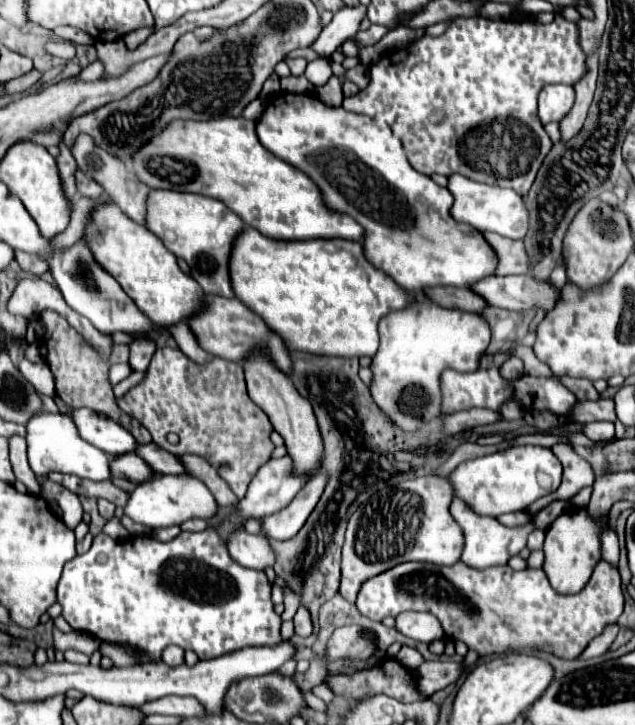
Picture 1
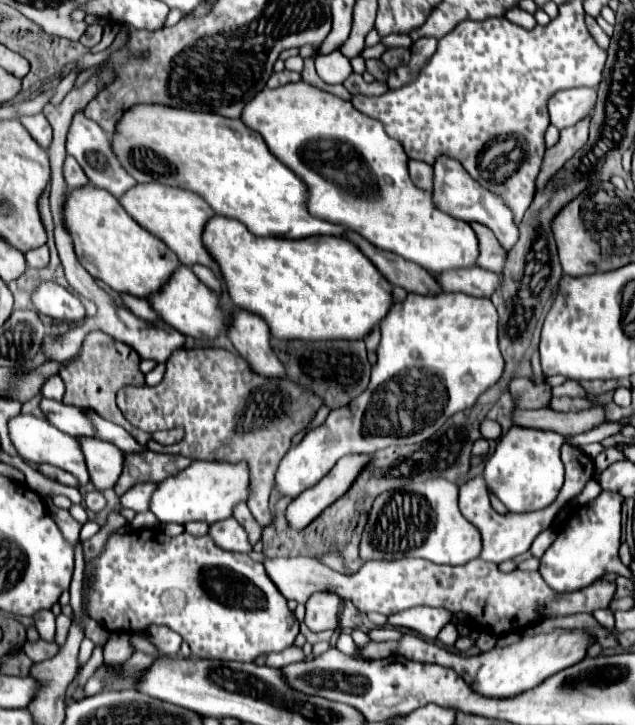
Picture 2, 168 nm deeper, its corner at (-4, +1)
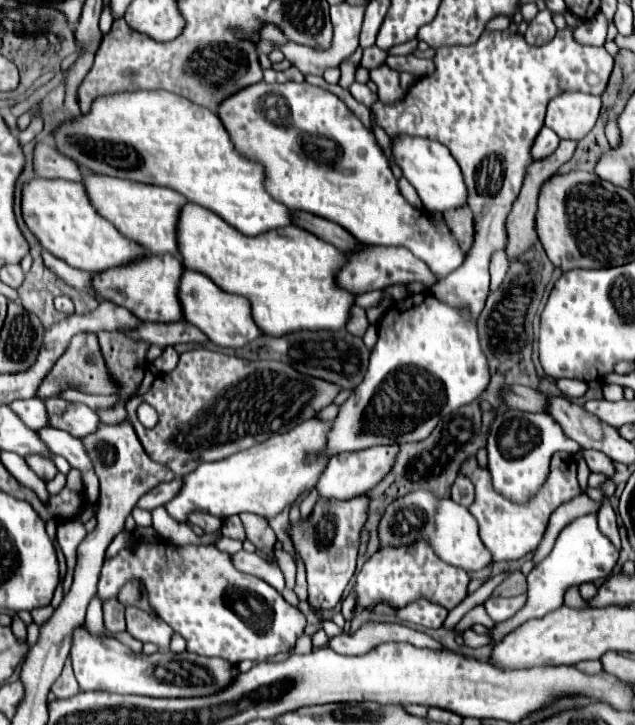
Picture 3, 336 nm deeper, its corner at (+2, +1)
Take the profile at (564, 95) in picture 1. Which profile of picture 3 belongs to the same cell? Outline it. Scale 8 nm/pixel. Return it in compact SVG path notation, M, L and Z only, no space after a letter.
M562 91L548 103L546 127L550 127L560 139L580 141L600 113L600 97L582 91Z

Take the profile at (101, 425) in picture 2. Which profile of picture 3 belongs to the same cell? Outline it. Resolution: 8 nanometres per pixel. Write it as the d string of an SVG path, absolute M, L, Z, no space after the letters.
M58 397L46 401L48 401L48 413L52 417L52 427L64 429L76 437L86 437L98 431L100 419L96 411L92 411L88 405L68 403Z

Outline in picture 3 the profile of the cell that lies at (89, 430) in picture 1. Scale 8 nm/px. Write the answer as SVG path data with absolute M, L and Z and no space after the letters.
M32 397L32 399L24 399L24 401L14 401L12 403L12 409L14 413L26 421L26 425L30 429L44 429L50 425L50 419L48 419L48 411L46 411L46 405L42 399L38 397Z

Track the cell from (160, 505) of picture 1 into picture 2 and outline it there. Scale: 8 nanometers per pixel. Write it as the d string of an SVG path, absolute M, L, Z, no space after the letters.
M194 461L190 467L180 471L176 477L168 477L158 483L152 495L150 511L160 523L180 523L204 521L212 525L214 521L228 519L234 505L246 503L250 497L250 469L246 461L242 463L218 463L218 461Z

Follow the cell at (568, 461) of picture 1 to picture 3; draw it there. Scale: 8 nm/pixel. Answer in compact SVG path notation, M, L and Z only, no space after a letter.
M554 453L546 485L538 493L538 497L532 499L528 505L512 505L510 501L504 501L504 497L498 497L498 493L492 489L488 469L480 469L474 457L462 465L460 473L464 473L474 483L476 497L474 503L468 507L468 511L478 521L480 539L492 553L492 561L514 561L532 553L546 531L550 513L564 501L570 501L572 497L580 495L580 487L576 481L576 461L570 453Z

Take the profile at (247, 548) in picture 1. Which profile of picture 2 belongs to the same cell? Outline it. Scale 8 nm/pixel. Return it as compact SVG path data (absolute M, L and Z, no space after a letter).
M228 517L224 521L216 521L210 525L208 535L214 539L214 543L226 551L250 551L250 541L246 537L246 531L240 527L240 523L234 517Z

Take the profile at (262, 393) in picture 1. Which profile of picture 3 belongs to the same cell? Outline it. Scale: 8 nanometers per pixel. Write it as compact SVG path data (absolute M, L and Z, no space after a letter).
M194 269L184 271L184 277L180 281L180 301L184 301L184 317L188 317L188 323L196 325L210 341L220 347L240 349L260 335L260 329L252 319L250 301L240 295L224 293L204 273L198 273Z

